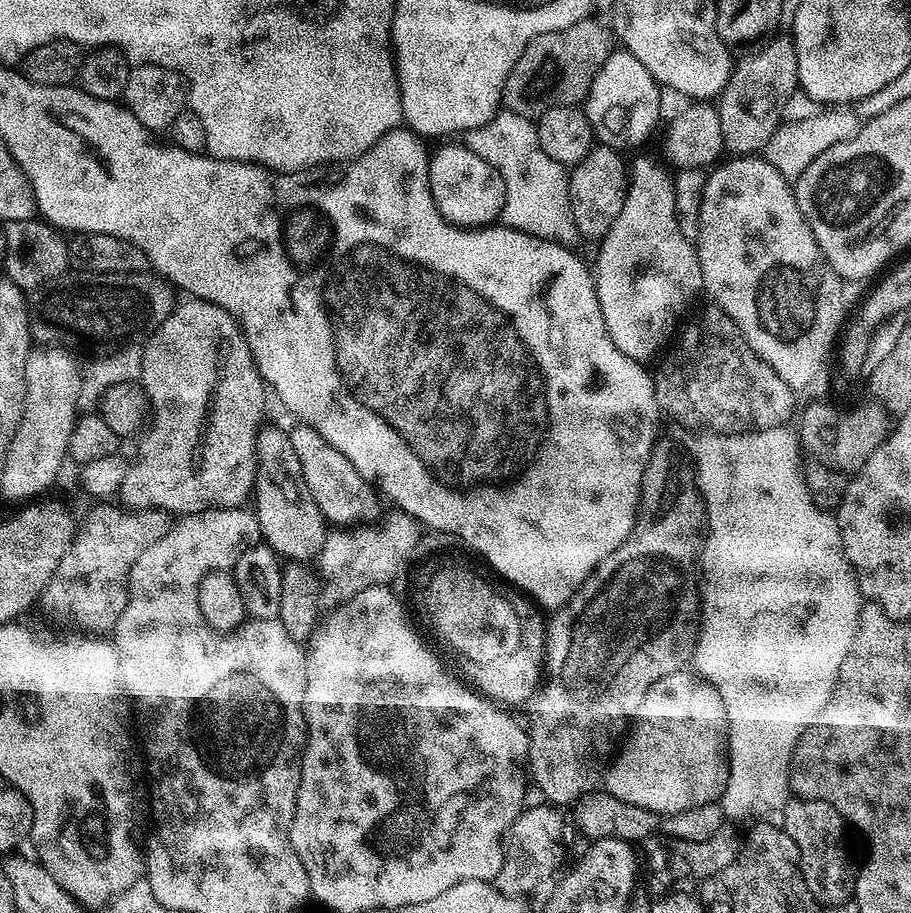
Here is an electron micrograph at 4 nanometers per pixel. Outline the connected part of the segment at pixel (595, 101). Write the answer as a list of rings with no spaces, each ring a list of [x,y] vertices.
[[[623,50],[613,51],[608,61],[598,70],[582,108],[592,127],[593,137],[603,147],[625,150],[644,144],[652,136],[660,120],[661,85],[656,83],[650,70]]]

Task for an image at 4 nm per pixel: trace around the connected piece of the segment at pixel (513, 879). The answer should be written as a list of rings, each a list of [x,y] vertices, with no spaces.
[[[539,802],[531,808],[525,807],[517,820],[504,833],[502,841],[504,846],[504,861],[502,862],[502,870],[498,870],[495,878],[496,888],[500,892],[506,893],[507,896],[523,897],[524,893],[532,892],[539,884],[544,884],[552,875],[555,877],[561,871],[560,859],[564,856],[564,820],[566,824],[566,816],[564,816],[559,807],[553,806],[548,802]]]

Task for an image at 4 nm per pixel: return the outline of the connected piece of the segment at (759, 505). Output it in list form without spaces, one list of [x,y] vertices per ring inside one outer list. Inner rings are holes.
[[[781,426],[779,428],[762,428],[754,432],[738,432],[735,434],[708,434],[705,440],[696,448],[696,460],[694,459],[694,470],[697,477],[697,487],[700,489],[700,497],[704,500],[704,514],[706,517],[706,535],[702,540],[702,555],[698,561],[699,571],[702,573],[702,615],[700,618],[700,627],[696,637],[696,655],[694,657],[694,668],[699,675],[705,680],[711,682],[714,687],[722,694],[722,700],[726,706],[726,718],[728,719],[728,739],[726,741],[726,759],[728,762],[728,780],[724,784],[724,793],[721,794],[718,801],[721,810],[724,811],[725,817],[729,821],[748,820],[751,816],[760,816],[756,818],[764,818],[767,812],[779,813],[784,805],[790,799],[790,789],[788,786],[788,763],[792,758],[792,751],[796,748],[797,741],[800,740],[801,733],[808,728],[818,713],[822,710],[822,706],[826,706],[826,702],[833,697],[836,689],[836,679],[840,673],[842,662],[846,658],[846,654],[850,650],[850,646],[854,642],[854,634],[856,627],[860,621],[860,610],[862,607],[862,593],[860,591],[860,583],[856,581],[856,573],[852,570],[852,563],[846,558],[844,547],[842,546],[842,538],[840,537],[840,528],[836,525],[836,517],[832,514],[825,514],[817,504],[810,498],[808,487],[804,481],[804,473],[802,471],[802,463],[800,464],[800,456],[802,457],[802,449],[800,441],[795,431],[791,432],[791,427]]]

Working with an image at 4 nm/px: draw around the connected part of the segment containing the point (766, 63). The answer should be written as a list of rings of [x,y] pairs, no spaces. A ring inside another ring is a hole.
[[[784,34],[773,35],[761,52],[746,57],[741,64],[739,61],[732,69],[728,85],[718,97],[722,138],[725,149],[729,153],[732,151],[733,157],[745,158],[763,153],[770,138],[785,119],[784,107],[787,106],[788,99],[798,92],[796,51],[791,39],[787,35],[780,35]]]

